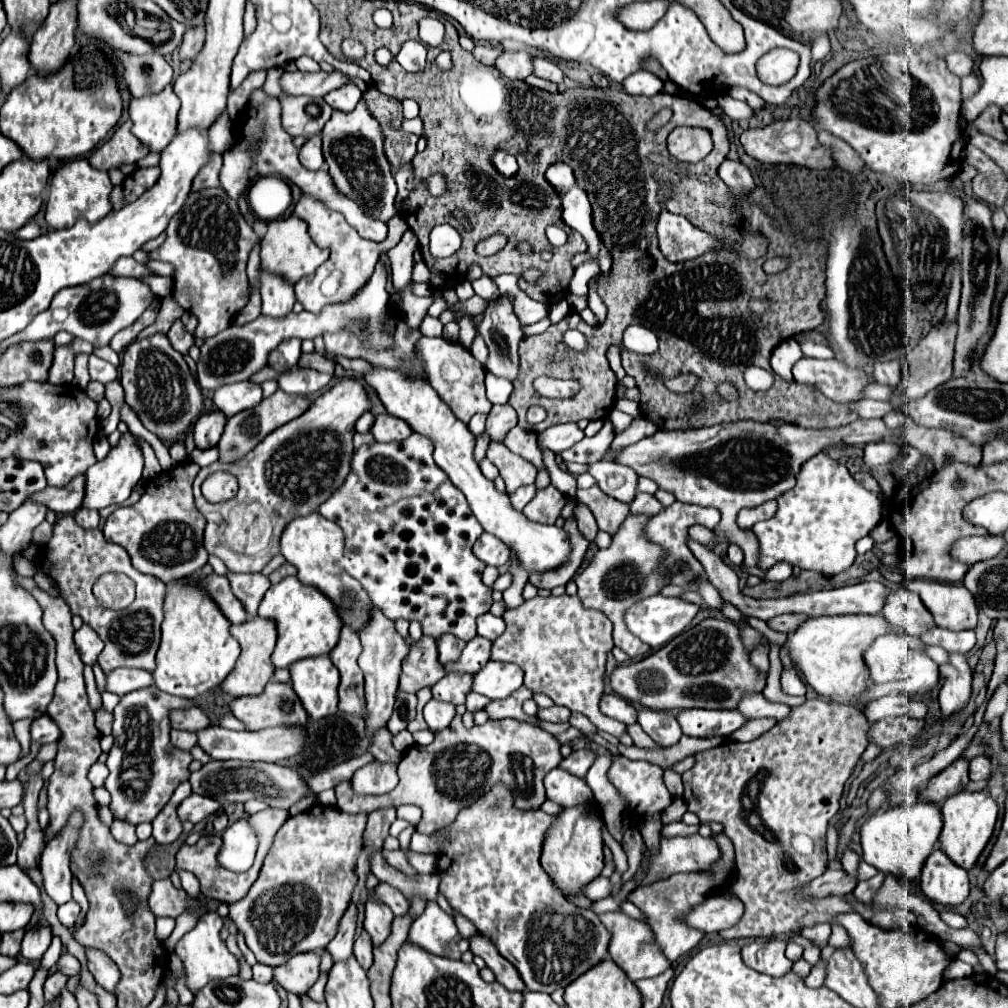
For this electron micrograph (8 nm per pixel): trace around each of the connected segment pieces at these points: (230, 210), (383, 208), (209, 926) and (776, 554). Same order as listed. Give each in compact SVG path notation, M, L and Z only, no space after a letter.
M202 189L190 193L182 209L166 227L166 241L150 255L174 265L172 299L188 313L196 315L198 327L194 337L210 339L228 329L234 315L246 307L250 283L246 277L246 261L260 237L246 223L236 201L224 189Z
M360 101L352 113L334 111L330 121L322 129L324 141L324 161L328 163L328 171L334 177L334 183L342 193L352 197L366 213L374 219L388 221L396 215L394 197L396 183L390 171L390 165L382 153L382 133L378 121L368 113L366 103Z
M204 913L196 927L188 931L178 943L176 943L176 955L182 959L184 973L186 973L186 987L196 995L204 985L208 985L214 979L224 979L230 975L240 973L240 961L226 949L226 943L220 939L222 919L218 913Z
M818 453L802 465L796 485L778 497L776 515L752 527L760 541L760 567L770 569L778 561L788 561L802 569L836 575L854 563L856 541L866 537L880 519L880 495L858 485L840 461Z

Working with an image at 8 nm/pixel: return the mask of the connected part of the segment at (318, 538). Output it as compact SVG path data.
M314 511L308 517L298 517L298 519L294 519L294 521L290 521L286 525L286 529L282 531L282 537L280 537L280 551L286 557L286 561L292 563L298 569L298 579L302 583L306 583L306 585L310 583L312 587L320 589L326 597L330 597L334 601L344 625L350 625L352 629L358 631L358 625L362 625L362 621L366 621L366 613L370 613L370 597L364 593L362 585L354 577L350 577L342 567L342 557L344 557L342 529L336 523L332 523L326 517L322 517L318 511Z

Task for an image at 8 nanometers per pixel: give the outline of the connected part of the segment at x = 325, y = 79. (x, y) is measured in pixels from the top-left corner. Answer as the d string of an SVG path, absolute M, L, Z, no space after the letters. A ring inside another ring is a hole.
M284 71L282 79L282 89L285 94L289 95L312 95L312 97L324 97L326 93L338 89L340 85L346 85L346 83L354 83L358 85L362 91L366 91L366 83L360 81L358 77L346 77L344 73L340 71L332 71L332 73L326 73L326 71L316 71L316 73L302 73L302 71Z

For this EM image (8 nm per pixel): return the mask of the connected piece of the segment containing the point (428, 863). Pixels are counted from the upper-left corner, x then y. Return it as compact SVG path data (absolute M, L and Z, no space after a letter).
M404 849L408 863L412 863L412 867L416 869L416 873L432 873L436 867L436 857L428 855L428 853L414 853L410 849Z

